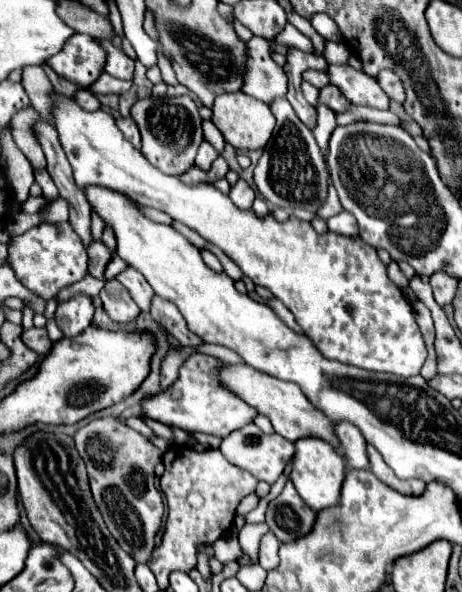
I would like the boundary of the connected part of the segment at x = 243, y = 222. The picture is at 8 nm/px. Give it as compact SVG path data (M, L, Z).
M53 92L55 100L55 128L59 132L59 140L67 154L67 160L73 168L75 184L83 190L87 184L99 184L111 190L119 190L133 198L139 204L157 208L169 214L173 220L183 222L201 234L207 242L219 246L255 284L261 284L271 290L275 298L279 298L295 316L295 322L301 330L313 340L323 356L329 360L339 360L343 364L351 364L363 370L373 372L391 372L397 376L417 376L428 352L415 322L415 314L403 292L391 284L387 278L387 266L377 256L377 248L363 244L359 236L341 236L335 232L317 234L309 222L297 220L291 216L287 222L277 222L271 214L261 220L253 210L239 210L231 198L221 194L213 184L195 184L185 186L175 176L167 176L153 168L139 150L135 150L119 132L115 118L103 110L85 112L81 110L69 96L61 96Z

